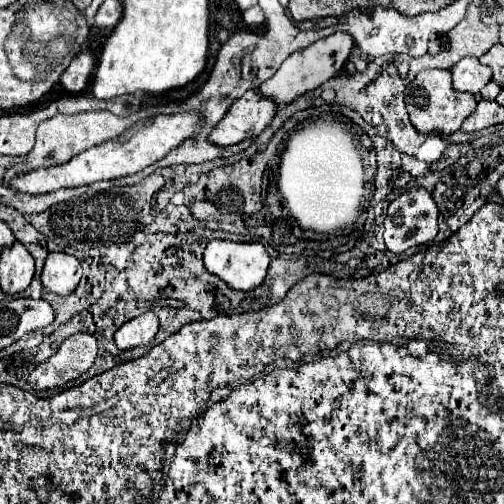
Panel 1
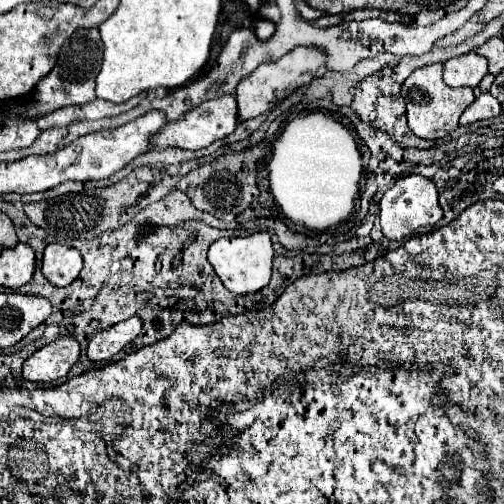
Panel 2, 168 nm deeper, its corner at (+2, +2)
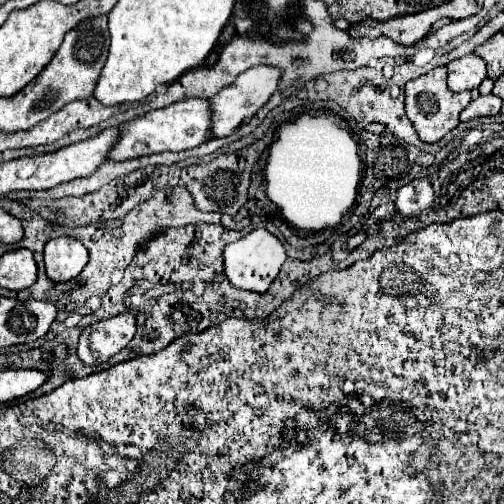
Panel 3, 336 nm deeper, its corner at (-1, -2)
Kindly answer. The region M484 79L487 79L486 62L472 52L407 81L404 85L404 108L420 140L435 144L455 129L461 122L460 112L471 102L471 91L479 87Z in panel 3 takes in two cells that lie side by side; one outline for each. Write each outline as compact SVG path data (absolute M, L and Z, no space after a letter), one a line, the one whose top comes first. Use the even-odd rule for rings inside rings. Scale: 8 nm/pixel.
M474 52L450 61L446 68L447 86L450 91L472 91L487 79L486 62Z
M440 66L425 75L407 81L404 85L404 108L420 140L435 144L461 122L460 112L470 104L470 96L471 91L468 90L450 91L447 86L447 68Z

